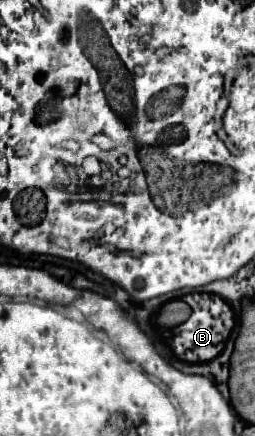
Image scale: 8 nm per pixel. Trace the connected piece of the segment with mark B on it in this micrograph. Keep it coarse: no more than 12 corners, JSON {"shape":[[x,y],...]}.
{"shape":[[191,293],[193,313],[173,327],[179,359],[211,361],[235,327],[235,311],[213,293]]}

